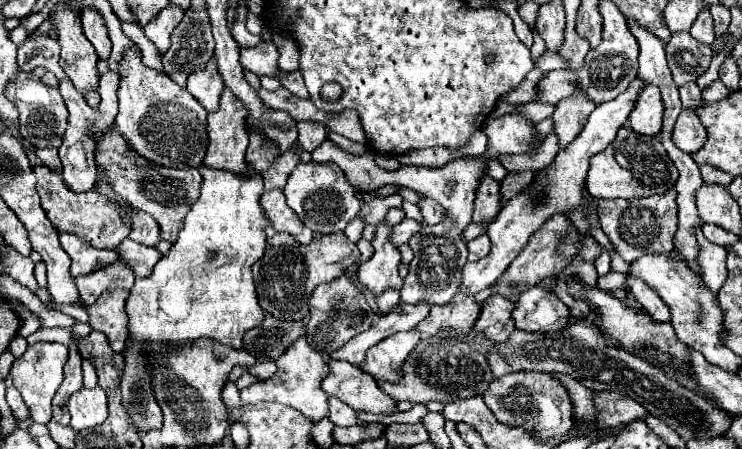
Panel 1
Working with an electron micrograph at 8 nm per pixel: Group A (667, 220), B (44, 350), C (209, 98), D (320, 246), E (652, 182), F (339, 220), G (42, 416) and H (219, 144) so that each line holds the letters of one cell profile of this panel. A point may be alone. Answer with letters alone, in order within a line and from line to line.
A
B G
C
D
E
F
H

